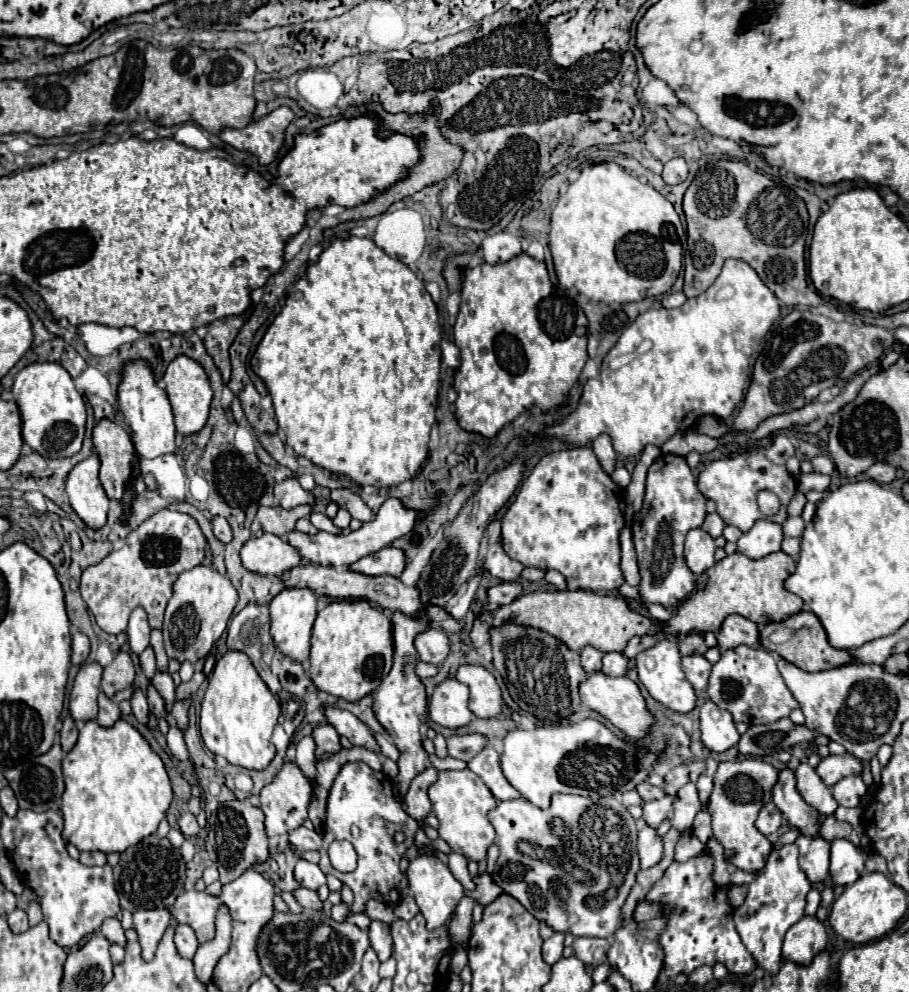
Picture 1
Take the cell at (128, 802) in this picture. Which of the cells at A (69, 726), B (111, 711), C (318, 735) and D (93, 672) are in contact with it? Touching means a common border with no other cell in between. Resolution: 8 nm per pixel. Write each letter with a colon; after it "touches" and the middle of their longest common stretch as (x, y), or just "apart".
A: touches (76, 740)
B: touches (106, 726)
C: apart
D: touches (87, 721)

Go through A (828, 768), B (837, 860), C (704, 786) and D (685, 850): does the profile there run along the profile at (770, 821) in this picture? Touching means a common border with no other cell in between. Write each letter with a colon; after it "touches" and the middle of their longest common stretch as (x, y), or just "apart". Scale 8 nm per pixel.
A: apart
B: apart
C: apart
D: apart

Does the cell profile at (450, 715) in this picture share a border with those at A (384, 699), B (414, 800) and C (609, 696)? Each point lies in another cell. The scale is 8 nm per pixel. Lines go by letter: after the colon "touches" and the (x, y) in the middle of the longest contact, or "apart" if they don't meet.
A: touches (426, 706)
B: apart
C: apart

